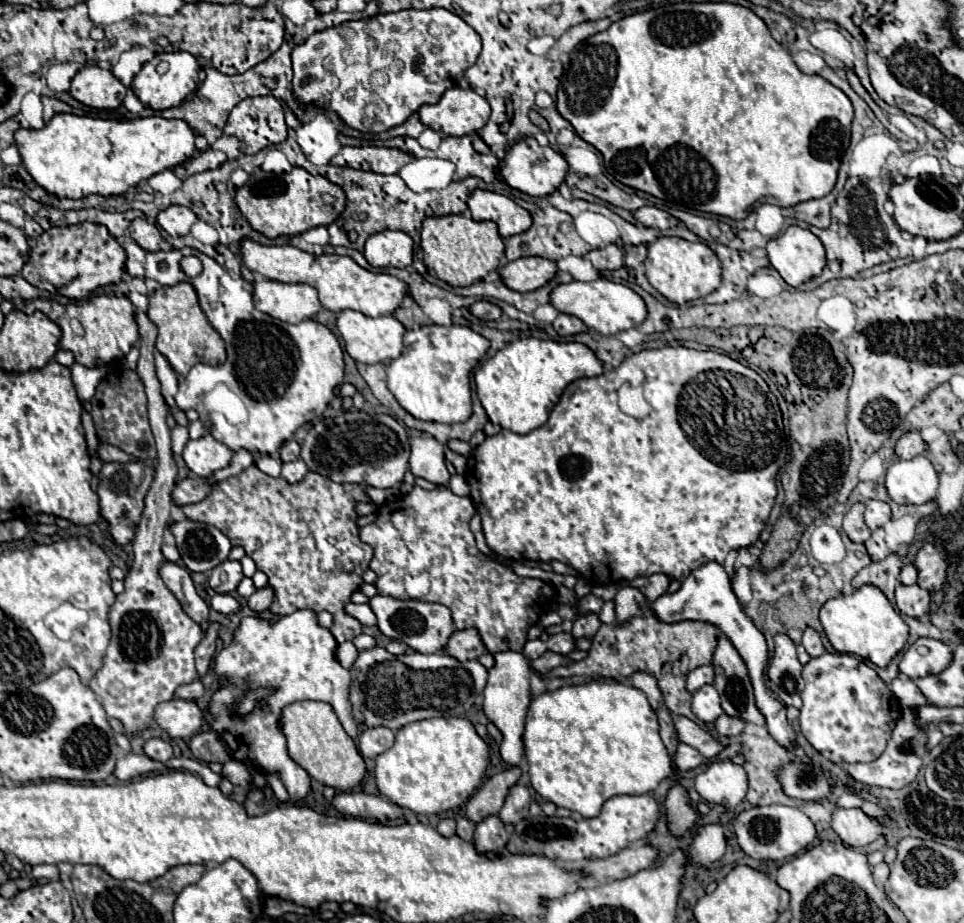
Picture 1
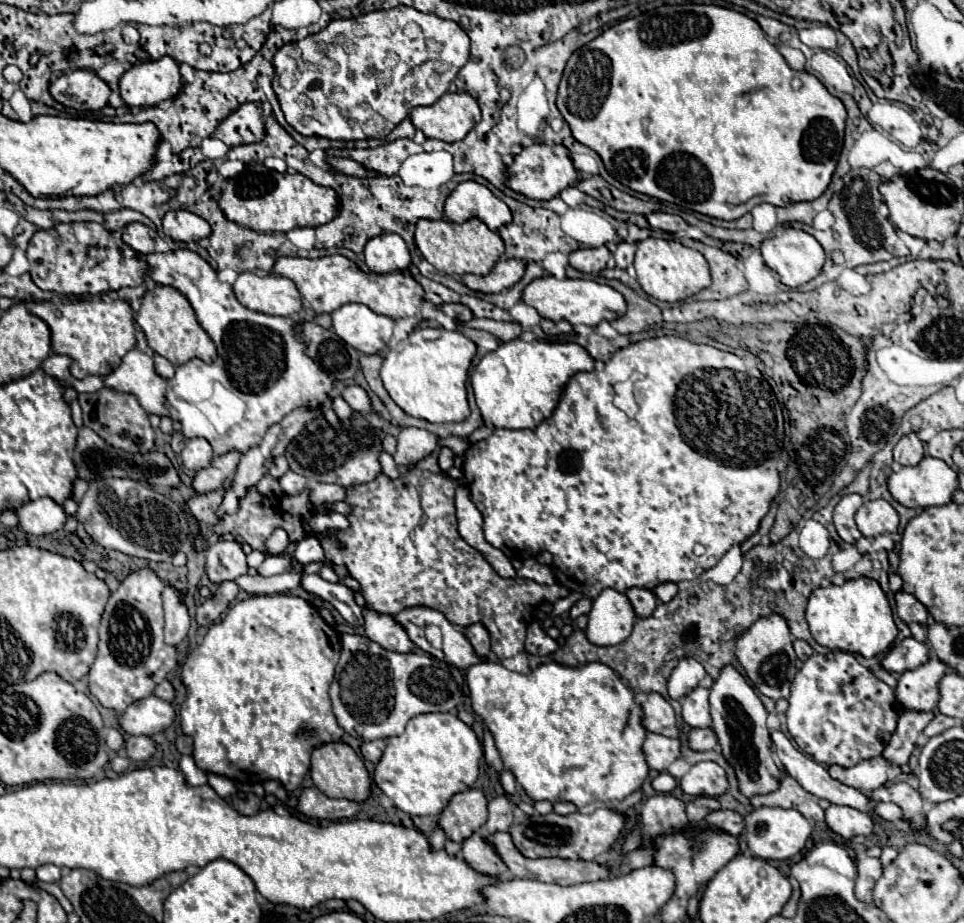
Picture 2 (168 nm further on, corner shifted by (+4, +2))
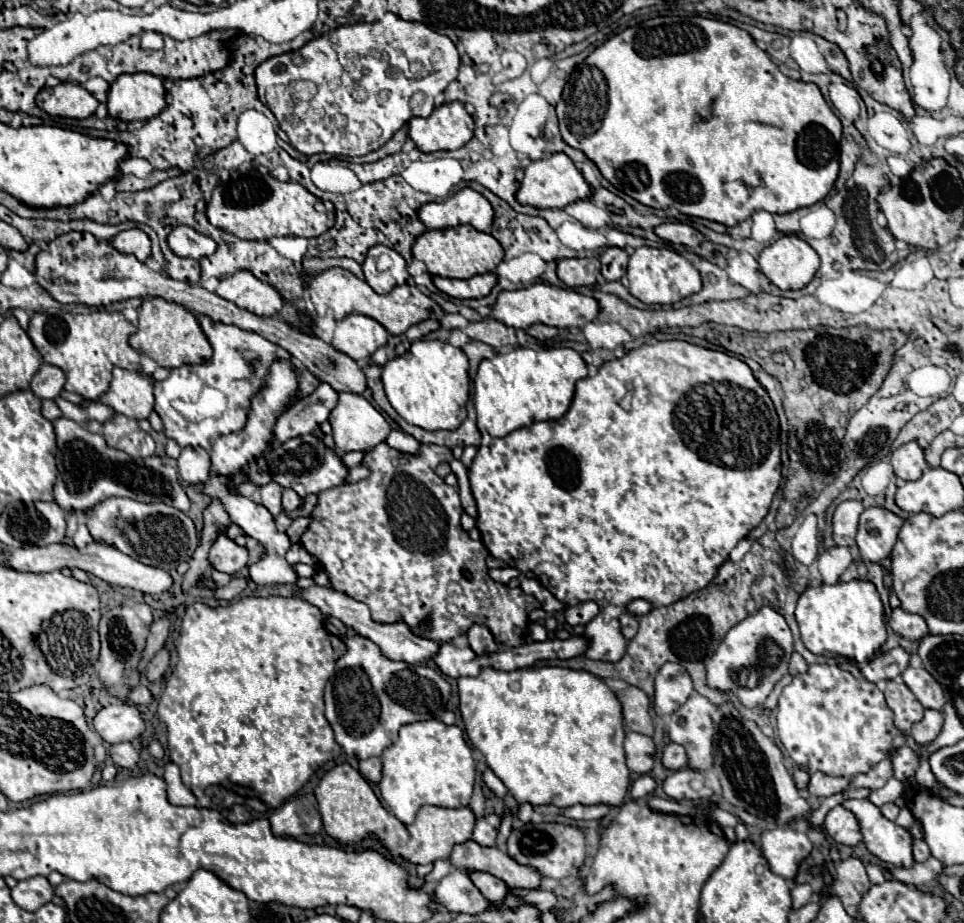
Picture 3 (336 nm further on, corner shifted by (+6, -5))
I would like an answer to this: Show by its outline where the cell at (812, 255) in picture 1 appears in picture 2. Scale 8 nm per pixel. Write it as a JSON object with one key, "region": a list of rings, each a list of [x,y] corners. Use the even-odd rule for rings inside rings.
{"region":[[[787,227],[783,231],[779,231],[775,237],[769,237],[761,243],[761,255],[767,263],[767,267],[771,267],[783,285],[787,287],[801,287],[803,283],[811,281],[813,277],[819,275],[821,267],[823,267],[823,261],[825,261],[825,253],[823,253],[823,247],[819,245],[819,241],[801,231],[801,229],[793,229],[793,227]]]}

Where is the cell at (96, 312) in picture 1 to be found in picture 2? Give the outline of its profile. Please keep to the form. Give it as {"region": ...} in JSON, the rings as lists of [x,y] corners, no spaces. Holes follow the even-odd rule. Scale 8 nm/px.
{"region":[[[41,301],[31,307],[31,313],[41,317],[51,329],[51,349],[71,357],[71,375],[83,379],[87,375],[109,375],[119,367],[123,355],[135,347],[133,311],[127,301],[79,301],[57,303]]]}

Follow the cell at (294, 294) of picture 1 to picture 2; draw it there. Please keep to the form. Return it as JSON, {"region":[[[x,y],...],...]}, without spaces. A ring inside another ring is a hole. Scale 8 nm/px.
{"region":[[[241,273],[233,283],[233,291],[239,303],[265,315],[297,317],[303,307],[295,283],[279,275],[257,277],[255,273]]]}

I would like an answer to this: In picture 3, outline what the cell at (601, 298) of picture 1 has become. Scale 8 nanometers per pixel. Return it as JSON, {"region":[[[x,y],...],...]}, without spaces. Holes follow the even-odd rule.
{"region":[[[537,282],[529,288],[513,290],[513,292],[501,292],[491,306],[491,318],[509,326],[509,328],[521,328],[527,330],[531,324],[547,324],[555,328],[583,328],[587,322],[593,322],[599,314],[597,300],[577,294],[575,290],[565,288],[553,288],[545,282]]]}

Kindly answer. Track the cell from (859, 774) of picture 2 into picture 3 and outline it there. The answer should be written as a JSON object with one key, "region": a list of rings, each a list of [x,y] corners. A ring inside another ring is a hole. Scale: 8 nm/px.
{"region":[[[813,772],[809,776],[809,794],[811,796],[833,796],[837,792],[843,792],[849,788],[849,780],[847,778],[835,778],[835,776],[827,776],[823,772]]]}

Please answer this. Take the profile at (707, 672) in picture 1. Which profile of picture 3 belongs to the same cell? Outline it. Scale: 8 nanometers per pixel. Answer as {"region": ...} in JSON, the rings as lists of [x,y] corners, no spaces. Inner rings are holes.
{"region":[[[667,662],[659,668],[655,676],[655,696],[653,696],[653,708],[659,716],[673,714],[675,710],[679,710],[691,694],[693,682],[683,666]]]}

